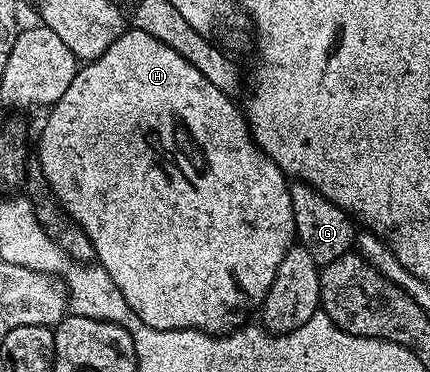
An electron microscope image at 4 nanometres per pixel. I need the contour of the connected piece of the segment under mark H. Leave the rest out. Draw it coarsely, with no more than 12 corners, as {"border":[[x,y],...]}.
{"border":[[127,29],[36,158],[157,331],[229,335],[295,242],[243,108]]}

